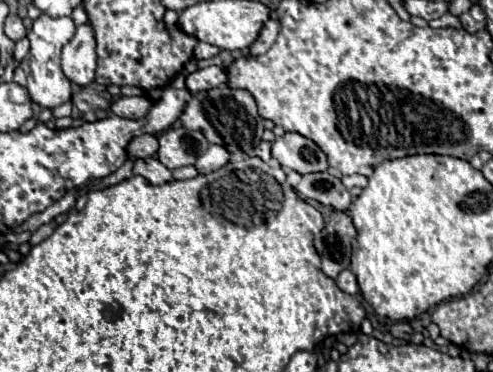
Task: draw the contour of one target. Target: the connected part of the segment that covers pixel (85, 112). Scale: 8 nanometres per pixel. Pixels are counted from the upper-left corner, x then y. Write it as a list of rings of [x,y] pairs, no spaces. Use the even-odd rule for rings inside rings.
[[[81,87],[73,93],[73,119],[83,121],[99,121],[109,115],[109,101],[103,99],[95,89]]]

